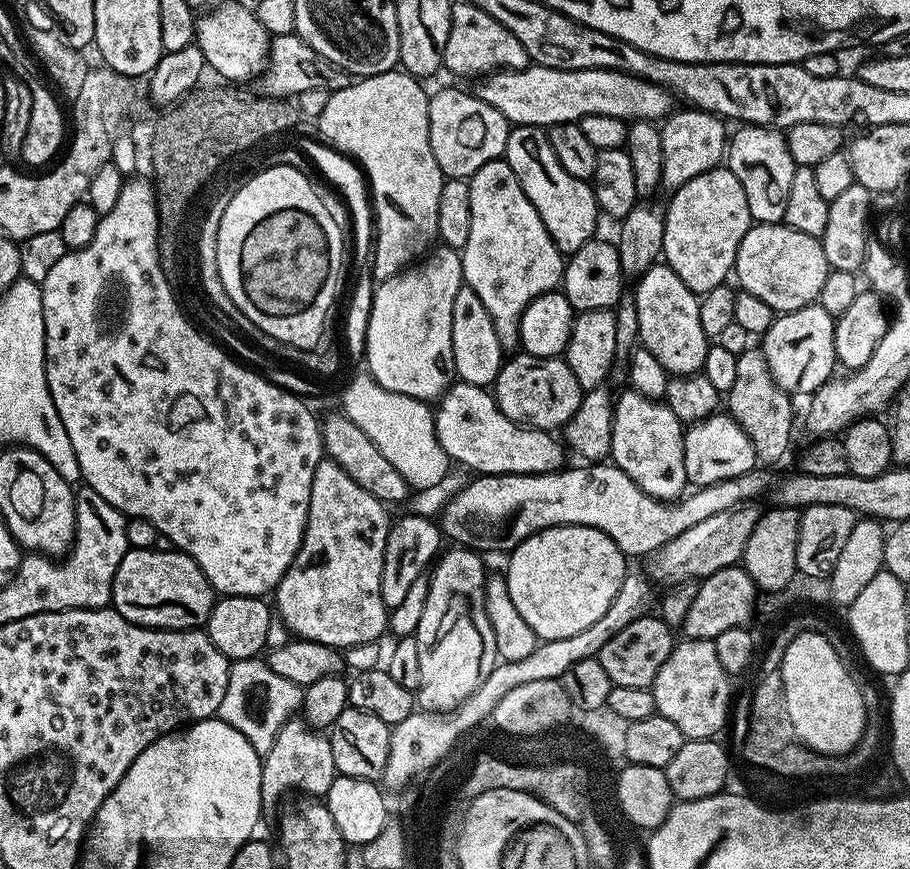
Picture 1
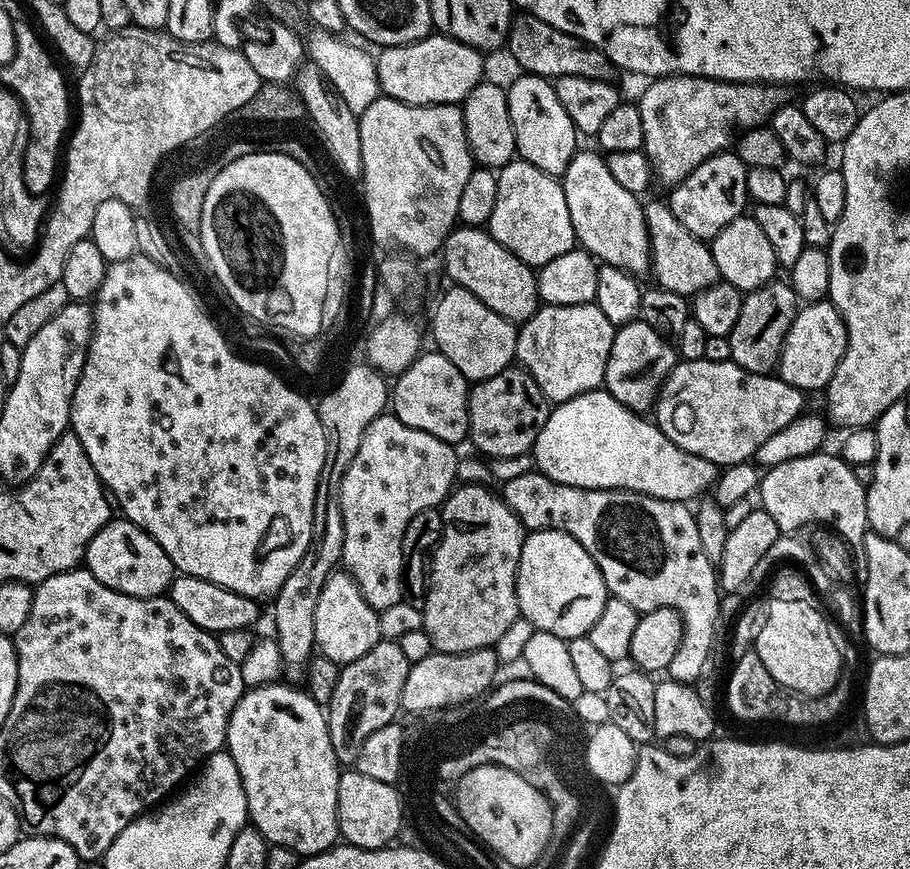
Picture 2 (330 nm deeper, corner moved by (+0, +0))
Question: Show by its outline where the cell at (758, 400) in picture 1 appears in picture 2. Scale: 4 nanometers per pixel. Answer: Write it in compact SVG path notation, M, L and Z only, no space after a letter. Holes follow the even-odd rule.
M783 279L771 280L766 286L756 288L745 295L742 314L734 322L734 330L728 335L731 359L748 372L771 373L779 365L780 351L786 334L798 311L798 297L791 283Z

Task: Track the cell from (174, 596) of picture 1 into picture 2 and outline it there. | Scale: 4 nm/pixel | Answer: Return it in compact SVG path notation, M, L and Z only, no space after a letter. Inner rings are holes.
M113 518L104 525L84 551L83 563L88 572L102 582L102 586L110 586L122 594L130 594L138 598L163 596L171 589L174 569L166 550L146 534L134 522L123 518Z

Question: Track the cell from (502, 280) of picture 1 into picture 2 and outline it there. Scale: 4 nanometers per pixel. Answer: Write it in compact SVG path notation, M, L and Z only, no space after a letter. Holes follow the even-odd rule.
M513 158L505 168L499 169L498 198L486 230L523 264L533 266L554 262L558 254L566 254L578 244L561 181L519 158Z

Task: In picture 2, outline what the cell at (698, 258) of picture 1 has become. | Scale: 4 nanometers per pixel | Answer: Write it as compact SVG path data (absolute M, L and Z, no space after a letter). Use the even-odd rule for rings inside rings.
M725 150L715 152L702 166L698 166L689 174L681 184L675 185L672 192L666 196L666 202L670 210L674 210L674 218L690 230L699 240L710 242L722 231L734 218L745 215L750 201L746 190L746 174L748 168L738 158L735 151Z

